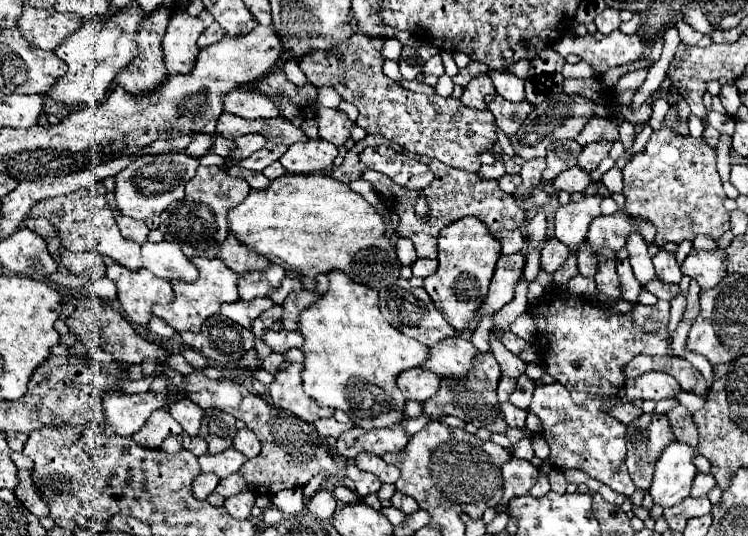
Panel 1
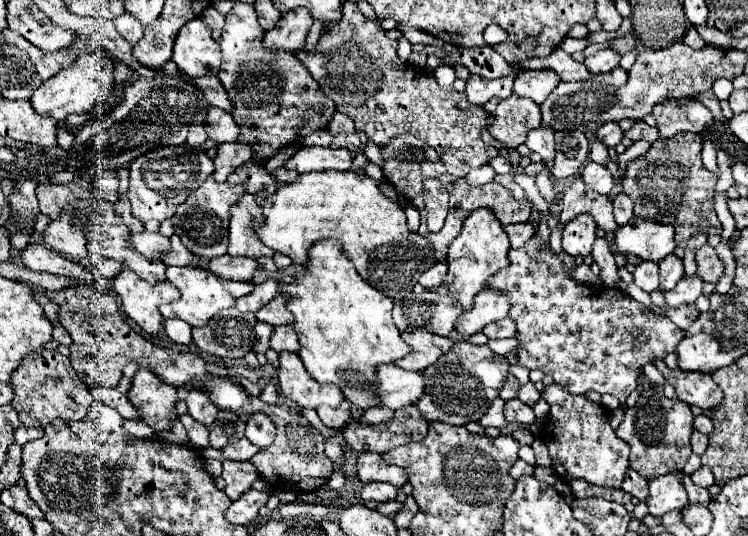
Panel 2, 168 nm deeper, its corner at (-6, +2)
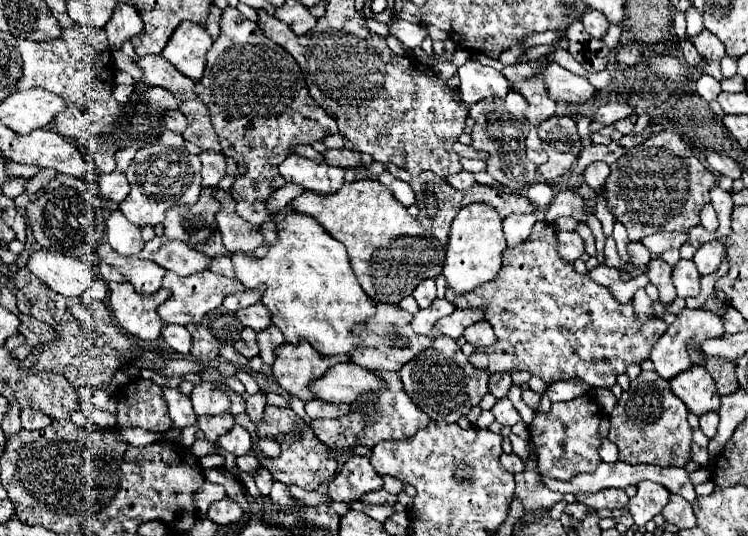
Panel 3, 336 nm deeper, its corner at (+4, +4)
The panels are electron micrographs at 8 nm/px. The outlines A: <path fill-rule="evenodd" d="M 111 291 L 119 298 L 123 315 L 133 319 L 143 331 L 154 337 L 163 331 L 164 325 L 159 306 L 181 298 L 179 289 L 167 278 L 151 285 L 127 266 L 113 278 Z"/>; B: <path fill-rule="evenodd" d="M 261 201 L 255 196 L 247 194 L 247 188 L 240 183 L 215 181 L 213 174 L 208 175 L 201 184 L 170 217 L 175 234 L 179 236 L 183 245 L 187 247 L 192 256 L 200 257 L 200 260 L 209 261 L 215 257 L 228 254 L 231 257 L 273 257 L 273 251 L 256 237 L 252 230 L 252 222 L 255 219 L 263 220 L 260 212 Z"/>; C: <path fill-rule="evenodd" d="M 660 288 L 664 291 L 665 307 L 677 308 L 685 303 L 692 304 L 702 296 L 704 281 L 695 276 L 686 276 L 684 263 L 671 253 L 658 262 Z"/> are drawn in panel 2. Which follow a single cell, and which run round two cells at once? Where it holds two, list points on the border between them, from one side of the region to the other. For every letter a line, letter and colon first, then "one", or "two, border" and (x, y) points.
A: one
B: two, border (246, 194), (229, 210), (227, 253)
C: two, border (686, 276), (672, 288), (663, 290)

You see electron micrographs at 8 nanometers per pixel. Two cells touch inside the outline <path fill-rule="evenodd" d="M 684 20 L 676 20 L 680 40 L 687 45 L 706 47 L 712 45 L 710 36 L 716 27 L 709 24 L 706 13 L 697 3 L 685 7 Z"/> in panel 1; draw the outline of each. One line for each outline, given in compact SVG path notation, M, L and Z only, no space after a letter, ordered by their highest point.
M689 3L687 7L685 7L685 17L684 22L687 25L690 25L694 31L701 33L705 36L712 36L713 31L716 30L716 27L709 24L706 13L700 5L697 3Z
M676 20L676 25L679 31L680 40L687 45L706 47L712 45L710 36L705 36L697 31L694 31L690 25L684 22L684 20Z

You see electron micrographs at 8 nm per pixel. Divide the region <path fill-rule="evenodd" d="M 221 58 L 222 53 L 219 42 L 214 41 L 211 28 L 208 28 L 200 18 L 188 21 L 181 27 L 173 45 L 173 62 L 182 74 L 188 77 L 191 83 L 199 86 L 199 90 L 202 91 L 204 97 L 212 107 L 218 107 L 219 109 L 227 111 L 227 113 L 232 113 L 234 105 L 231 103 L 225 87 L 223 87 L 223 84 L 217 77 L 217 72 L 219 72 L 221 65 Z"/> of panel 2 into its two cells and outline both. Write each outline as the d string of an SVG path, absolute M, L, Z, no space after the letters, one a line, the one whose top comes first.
M195 18L181 27L175 38L172 60L185 77L217 76L222 53L218 41L214 41L211 28Z
M205 76L190 78L191 83L197 84L199 90L202 91L204 97L209 101L212 107L218 107L219 109L232 113L234 109L233 103L221 81L217 76Z

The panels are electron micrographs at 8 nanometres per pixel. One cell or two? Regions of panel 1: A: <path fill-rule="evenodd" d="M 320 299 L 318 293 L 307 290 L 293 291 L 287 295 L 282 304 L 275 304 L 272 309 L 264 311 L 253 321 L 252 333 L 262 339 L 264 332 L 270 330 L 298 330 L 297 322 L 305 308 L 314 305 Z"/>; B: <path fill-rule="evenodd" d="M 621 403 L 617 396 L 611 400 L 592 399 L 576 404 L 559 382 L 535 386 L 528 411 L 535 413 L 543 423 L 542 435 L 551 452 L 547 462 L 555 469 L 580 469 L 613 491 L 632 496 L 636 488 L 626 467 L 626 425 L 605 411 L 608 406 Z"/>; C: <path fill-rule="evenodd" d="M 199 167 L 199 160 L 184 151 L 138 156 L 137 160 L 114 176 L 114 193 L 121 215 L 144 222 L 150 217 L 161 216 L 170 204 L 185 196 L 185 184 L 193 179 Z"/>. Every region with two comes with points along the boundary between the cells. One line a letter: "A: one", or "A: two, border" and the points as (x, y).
A: two, border (282, 304), (279, 317), (279, 324), (282, 329)
B: one
C: one

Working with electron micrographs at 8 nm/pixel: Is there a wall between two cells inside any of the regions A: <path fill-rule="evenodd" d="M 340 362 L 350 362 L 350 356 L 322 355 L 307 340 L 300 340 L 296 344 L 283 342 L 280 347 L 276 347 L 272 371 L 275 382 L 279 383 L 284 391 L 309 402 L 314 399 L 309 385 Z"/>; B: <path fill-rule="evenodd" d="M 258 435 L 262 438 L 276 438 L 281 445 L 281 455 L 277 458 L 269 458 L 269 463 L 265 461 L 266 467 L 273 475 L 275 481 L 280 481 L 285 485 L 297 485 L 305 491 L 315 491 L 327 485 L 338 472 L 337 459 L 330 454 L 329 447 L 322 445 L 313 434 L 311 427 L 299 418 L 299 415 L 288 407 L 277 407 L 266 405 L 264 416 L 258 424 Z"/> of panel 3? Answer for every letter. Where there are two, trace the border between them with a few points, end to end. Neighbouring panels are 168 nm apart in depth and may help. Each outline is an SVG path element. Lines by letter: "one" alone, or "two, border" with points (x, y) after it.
A: one
B: one

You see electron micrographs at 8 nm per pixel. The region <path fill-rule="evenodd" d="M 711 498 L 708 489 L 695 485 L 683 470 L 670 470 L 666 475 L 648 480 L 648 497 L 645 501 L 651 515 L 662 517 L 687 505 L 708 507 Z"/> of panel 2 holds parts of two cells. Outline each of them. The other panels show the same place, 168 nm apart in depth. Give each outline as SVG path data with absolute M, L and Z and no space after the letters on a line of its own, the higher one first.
M670 470L666 475L648 480L648 497L645 499L651 515L662 517L669 511L687 507L688 496L683 470Z
M685 476L683 483L685 491L687 491L688 505L701 505L702 507L709 506L712 496L709 494L708 489L695 485L690 476Z

